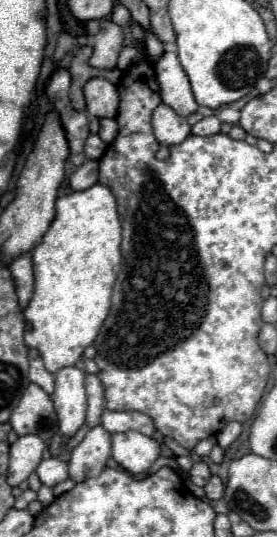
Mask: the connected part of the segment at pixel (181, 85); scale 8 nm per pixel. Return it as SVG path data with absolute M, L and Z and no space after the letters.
M165 52L155 62L155 74L161 88L161 100L177 110L177 114L193 114L199 106L193 98L193 90L189 86L189 78L179 64L179 58L175 52Z

